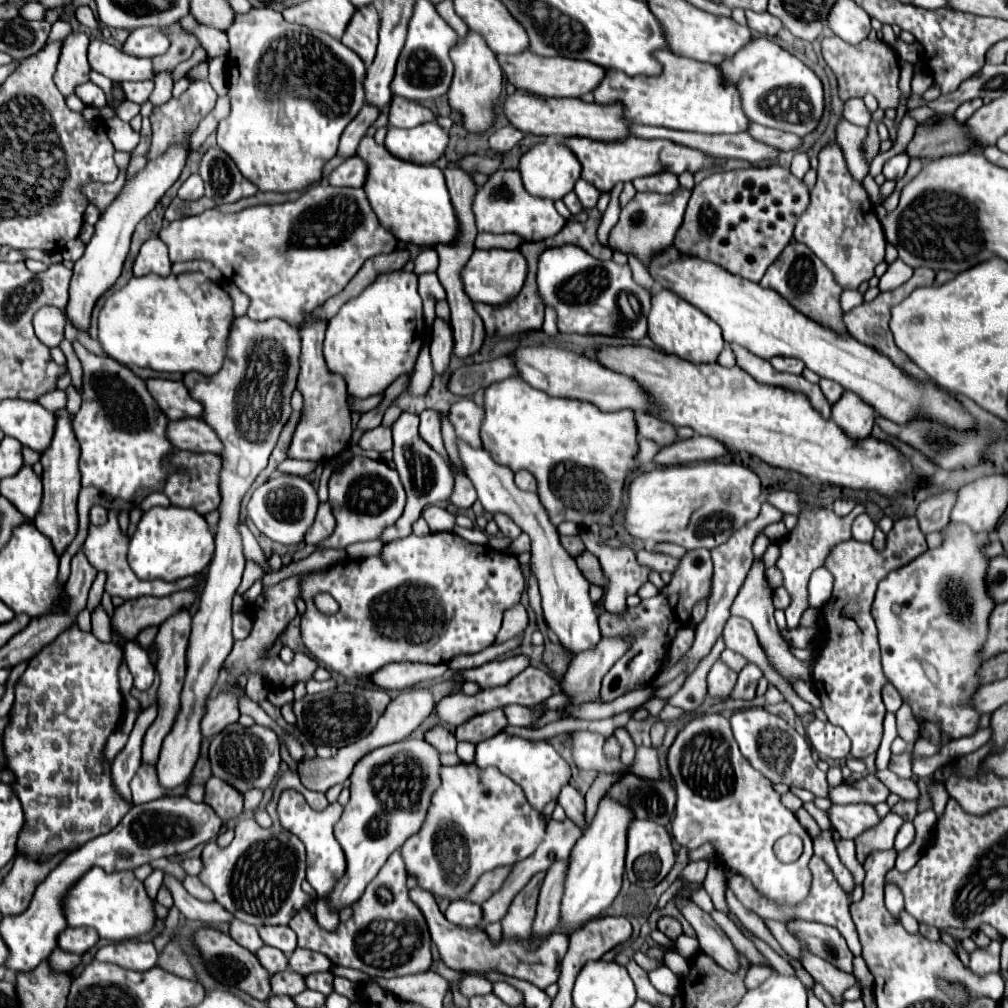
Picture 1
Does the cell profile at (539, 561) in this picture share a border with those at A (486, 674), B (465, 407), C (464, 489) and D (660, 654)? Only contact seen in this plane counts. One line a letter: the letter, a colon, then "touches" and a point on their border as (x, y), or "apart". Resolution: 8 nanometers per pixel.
A: apart
B: touches (469, 444)
C: touches (472, 483)
D: touches (598, 624)

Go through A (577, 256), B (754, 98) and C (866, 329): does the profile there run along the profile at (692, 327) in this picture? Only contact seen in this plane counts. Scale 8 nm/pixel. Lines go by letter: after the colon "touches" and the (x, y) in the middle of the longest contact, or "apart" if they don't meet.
A: touches (648, 313)
B: apart
C: apart

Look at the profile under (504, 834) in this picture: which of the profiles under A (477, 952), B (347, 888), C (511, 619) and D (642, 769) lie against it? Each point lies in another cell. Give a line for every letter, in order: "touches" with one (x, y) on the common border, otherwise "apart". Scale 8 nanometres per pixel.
A: touches (419, 886)
B: touches (427, 810)
C: apart
D: apart

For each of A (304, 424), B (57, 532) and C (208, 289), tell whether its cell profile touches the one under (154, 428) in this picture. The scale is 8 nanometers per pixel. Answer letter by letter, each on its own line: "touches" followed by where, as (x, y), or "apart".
A: apart
B: touches (79, 450)
C: touches (117, 360)

